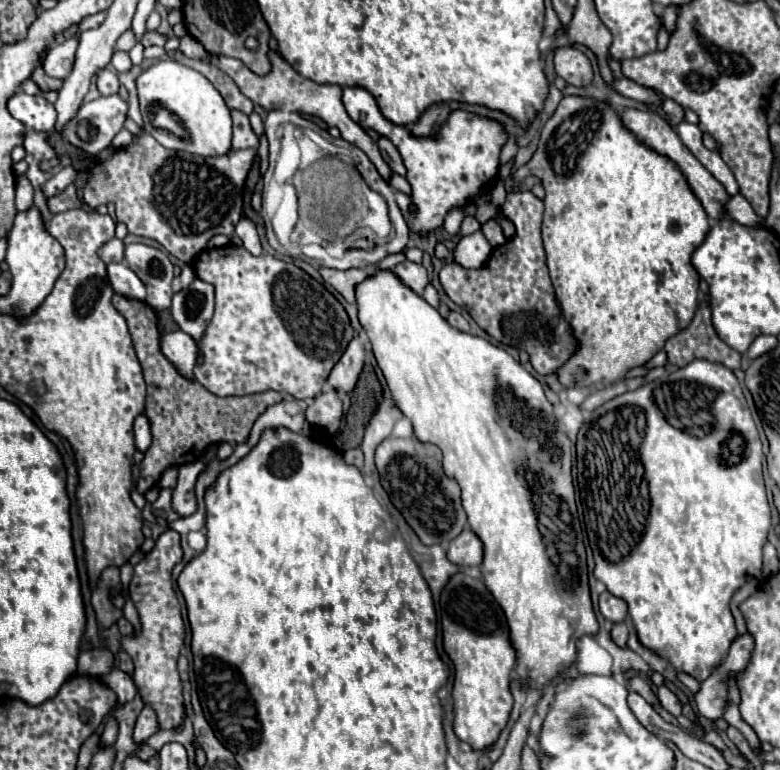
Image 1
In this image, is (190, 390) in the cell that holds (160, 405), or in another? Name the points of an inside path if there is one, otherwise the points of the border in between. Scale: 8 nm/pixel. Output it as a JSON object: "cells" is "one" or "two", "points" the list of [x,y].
{"cells":"one","points":[[173,394]]}

